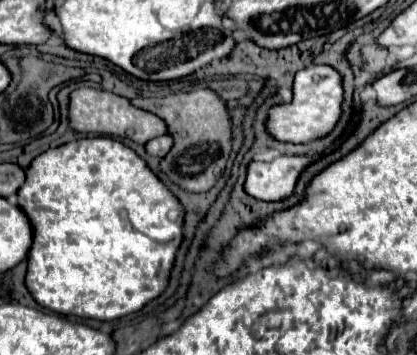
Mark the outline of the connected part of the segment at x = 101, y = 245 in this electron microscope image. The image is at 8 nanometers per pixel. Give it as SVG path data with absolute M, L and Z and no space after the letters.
M105 136L79 138L73 142L61 144L57 148L45 150L37 158L33 158L33 162L27 166L27 180L23 182L23 188L19 188L17 204L25 212L25 216L29 218L29 224L33 228L33 244L31 244L31 250L27 256L25 286L39 306L49 308L61 316L93 318L93 320L105 322L105 320L115 320L115 318L123 318L131 312L137 312L149 300L157 298L165 290L169 270L173 266L173 256L175 256L175 250L179 248L179 240L183 234L183 208L181 208L179 200L163 186L163 182L149 170L145 160L141 160L129 146L121 144L119 140L111 140Z

